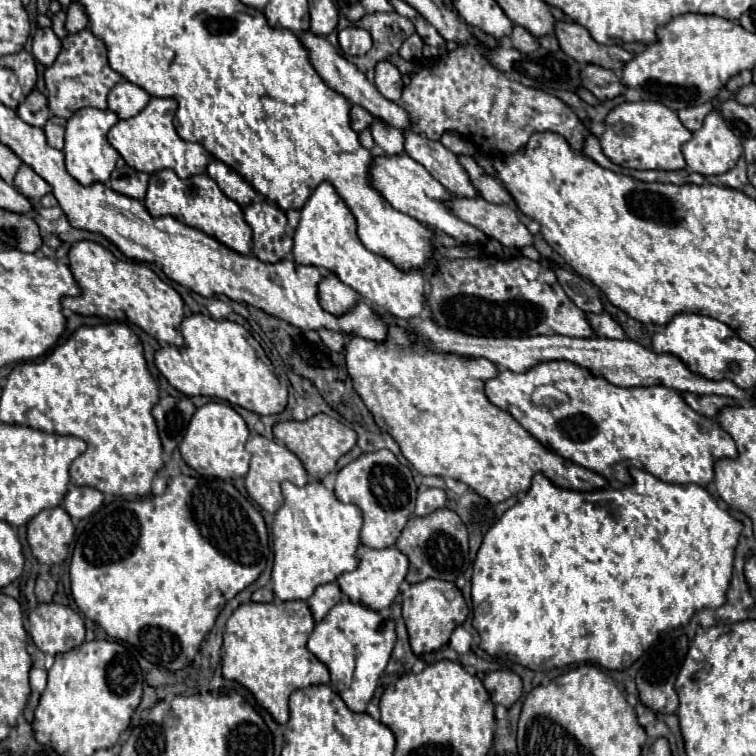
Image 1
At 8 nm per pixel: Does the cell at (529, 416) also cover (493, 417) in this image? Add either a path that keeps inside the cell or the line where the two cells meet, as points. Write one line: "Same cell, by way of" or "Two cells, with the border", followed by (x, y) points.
Two cells, with the border (485, 391), (491, 403), (510, 413), (519, 422), (519, 425), (524, 427), (539, 442)

